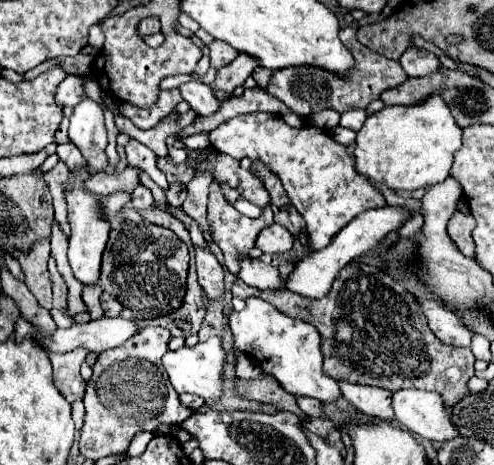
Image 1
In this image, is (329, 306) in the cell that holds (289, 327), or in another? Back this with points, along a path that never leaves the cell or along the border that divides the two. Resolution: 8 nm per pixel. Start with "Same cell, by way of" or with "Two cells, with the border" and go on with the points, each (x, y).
Two cells, with the border (262, 299), (285, 314), (315, 326), (321, 335), (320, 345), (323, 355)

